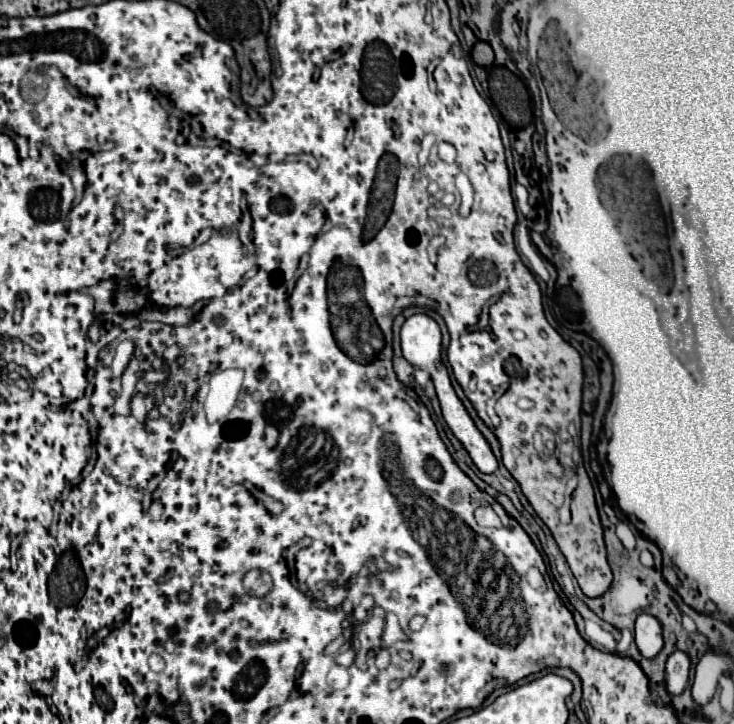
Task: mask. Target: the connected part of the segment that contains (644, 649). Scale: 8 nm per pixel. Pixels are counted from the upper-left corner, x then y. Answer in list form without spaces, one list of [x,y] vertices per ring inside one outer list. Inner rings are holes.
[[[641,613],[635,621],[635,643],[643,657],[655,657],[665,645],[661,621],[649,613]]]

